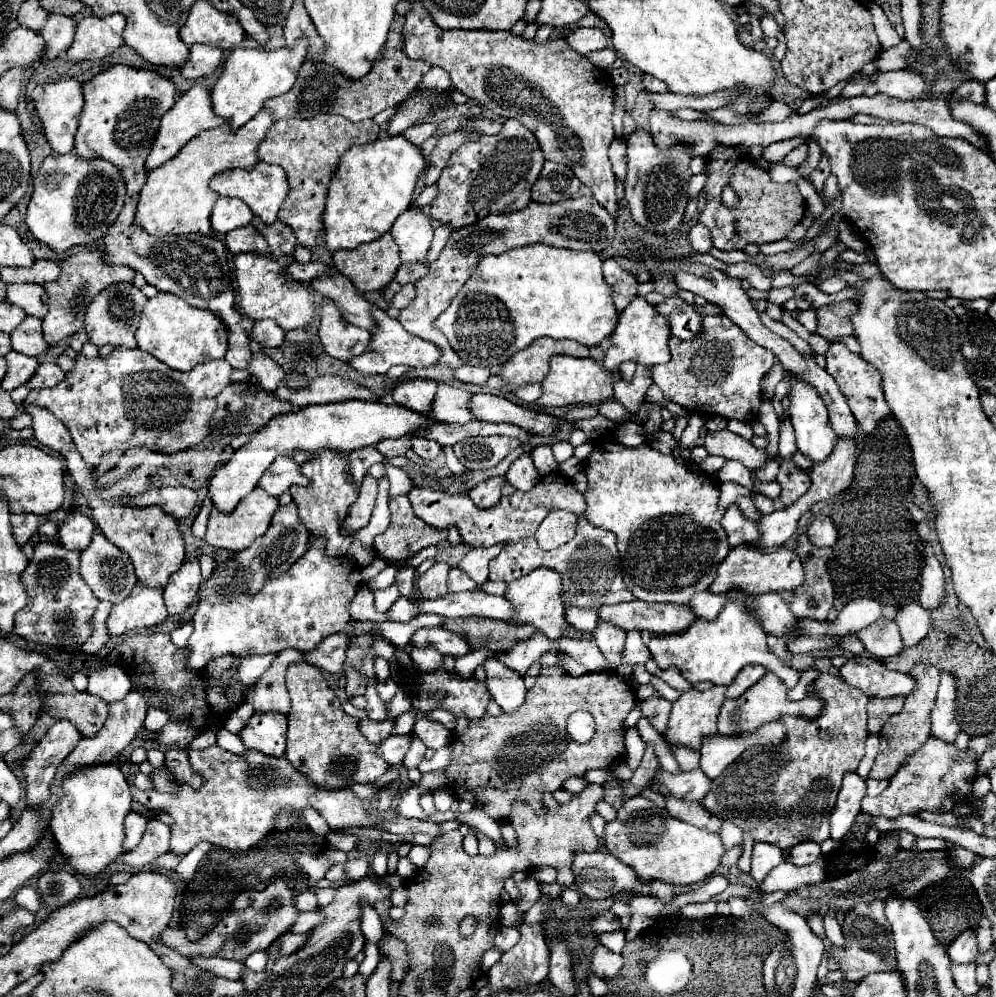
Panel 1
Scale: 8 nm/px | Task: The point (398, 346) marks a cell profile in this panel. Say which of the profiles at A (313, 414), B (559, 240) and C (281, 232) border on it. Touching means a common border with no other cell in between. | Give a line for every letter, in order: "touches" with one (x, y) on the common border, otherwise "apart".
A: apart
B: touches (422, 338)
C: apart

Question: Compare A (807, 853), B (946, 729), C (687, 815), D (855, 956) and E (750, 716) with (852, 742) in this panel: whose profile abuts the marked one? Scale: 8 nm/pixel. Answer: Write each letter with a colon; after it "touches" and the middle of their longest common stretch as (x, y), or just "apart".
A: touches (804, 841)
B: apart
C: touches (708, 811)
D: apart
E: touches (807, 717)

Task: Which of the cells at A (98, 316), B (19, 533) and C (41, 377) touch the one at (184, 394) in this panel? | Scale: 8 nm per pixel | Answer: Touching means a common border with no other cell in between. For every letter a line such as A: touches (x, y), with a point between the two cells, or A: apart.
A: touches (125, 347)
B: apart
C: touches (50, 387)

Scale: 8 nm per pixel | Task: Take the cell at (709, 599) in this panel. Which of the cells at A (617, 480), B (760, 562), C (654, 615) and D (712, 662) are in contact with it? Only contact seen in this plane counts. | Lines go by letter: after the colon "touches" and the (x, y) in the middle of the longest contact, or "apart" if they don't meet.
A: touches (695, 593)
B: touches (716, 593)
C: touches (690, 612)
D: touches (718, 613)

